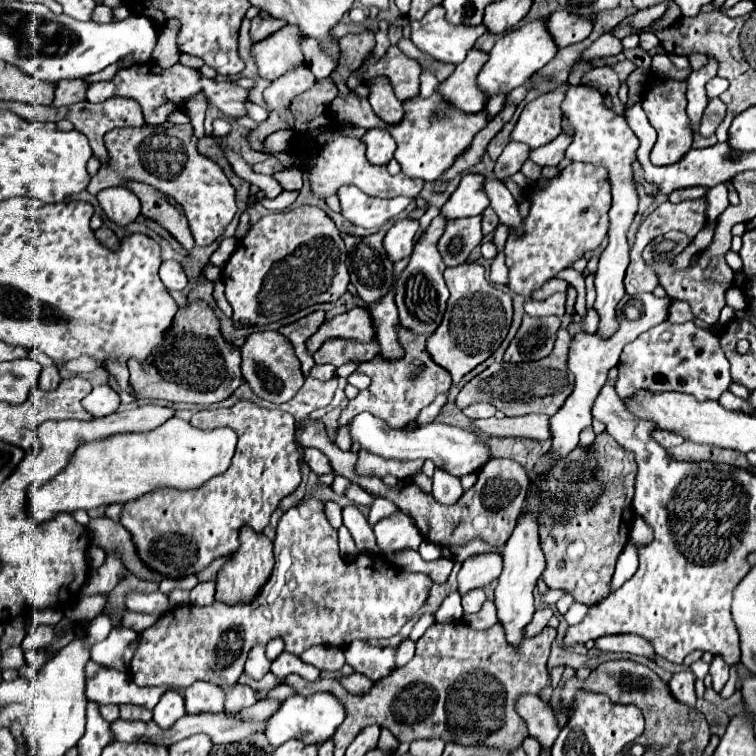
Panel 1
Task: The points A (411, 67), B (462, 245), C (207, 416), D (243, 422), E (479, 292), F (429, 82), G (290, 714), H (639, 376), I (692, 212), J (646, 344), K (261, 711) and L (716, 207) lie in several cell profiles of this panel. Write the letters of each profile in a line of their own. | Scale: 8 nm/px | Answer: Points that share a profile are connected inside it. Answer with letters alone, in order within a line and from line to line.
A
B
C D
E
F
G
H J
I
K
L

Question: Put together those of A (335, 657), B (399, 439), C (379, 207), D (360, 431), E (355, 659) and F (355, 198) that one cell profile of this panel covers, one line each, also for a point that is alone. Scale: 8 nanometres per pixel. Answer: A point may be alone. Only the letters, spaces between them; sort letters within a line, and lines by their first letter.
A
B D
C F
E

